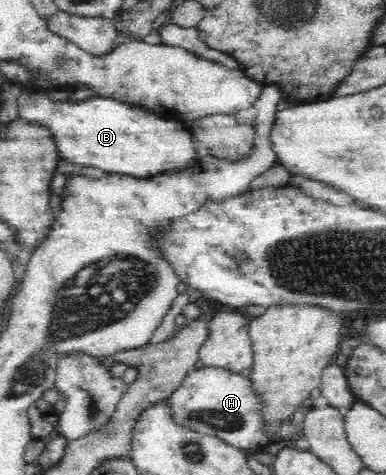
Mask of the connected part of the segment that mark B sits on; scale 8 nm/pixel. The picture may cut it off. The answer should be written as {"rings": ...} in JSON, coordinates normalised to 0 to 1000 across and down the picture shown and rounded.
{"rings":[[[62,179],[57,189],[73,194],[52,200],[52,248],[130,261],[142,278],[153,326],[168,339],[244,349],[269,362],[394,375],[497,349],[523,320],[500,293],[495,272],[466,251],[363,236],[363,227],[332,227],[332,219],[301,219],[301,211],[223,211],[207,219],[176,211],[140,215],[119,196],[88,194]]]}

